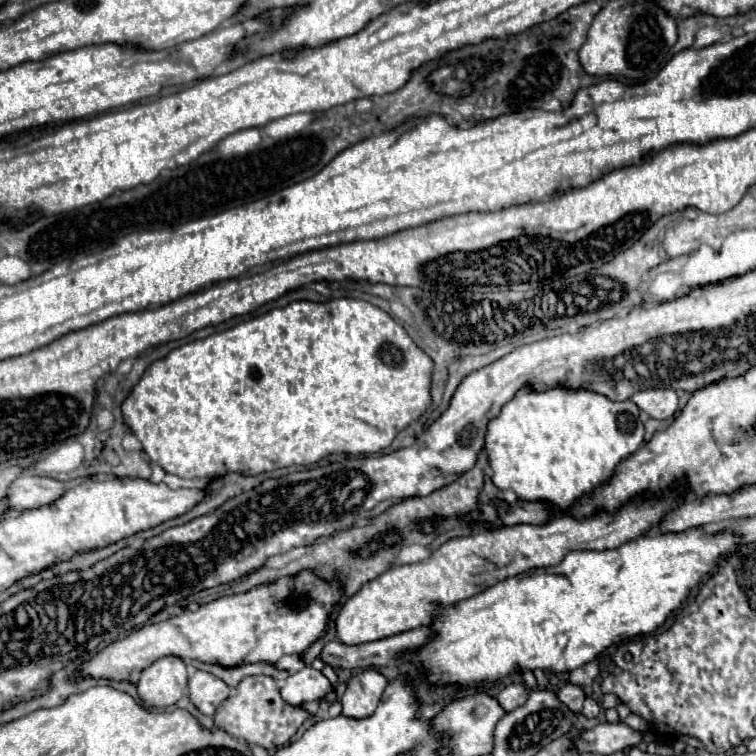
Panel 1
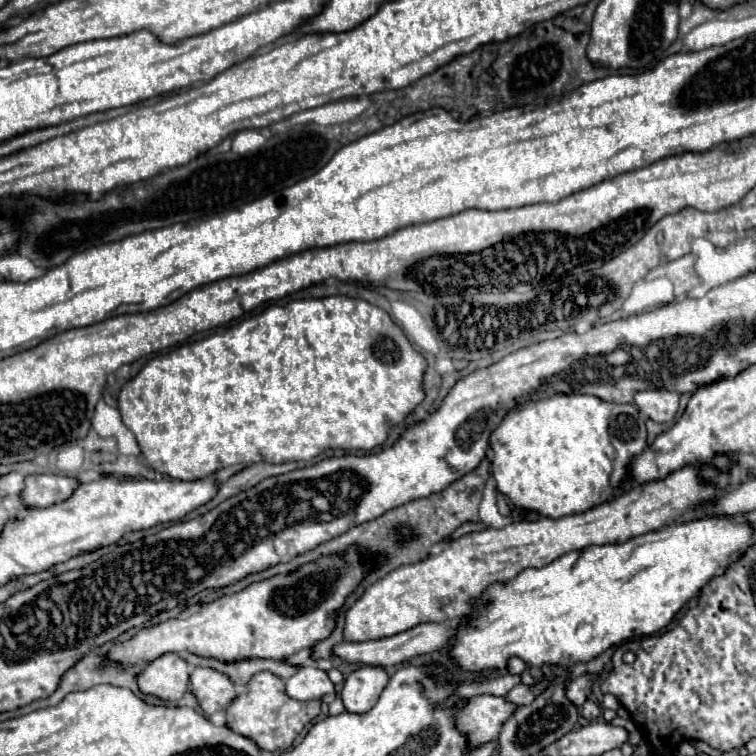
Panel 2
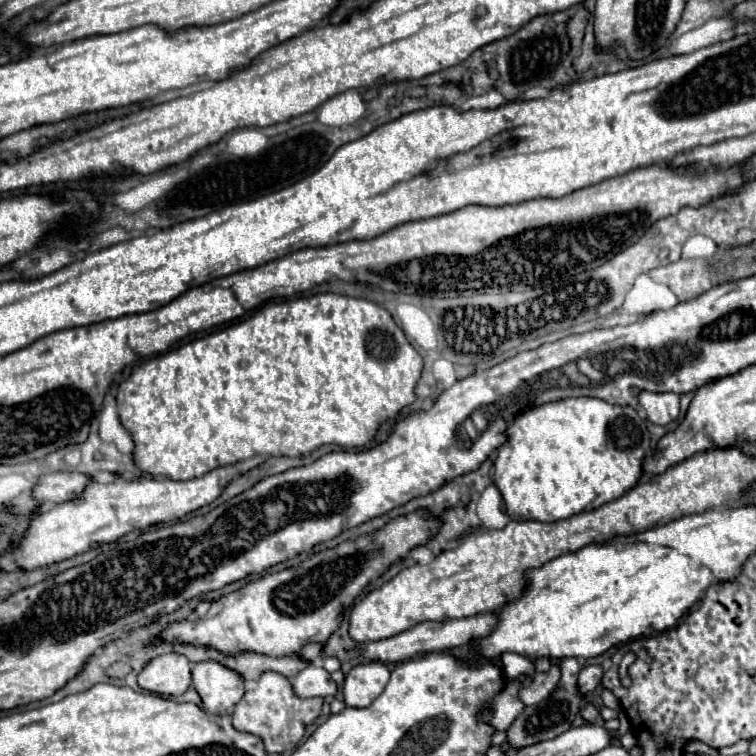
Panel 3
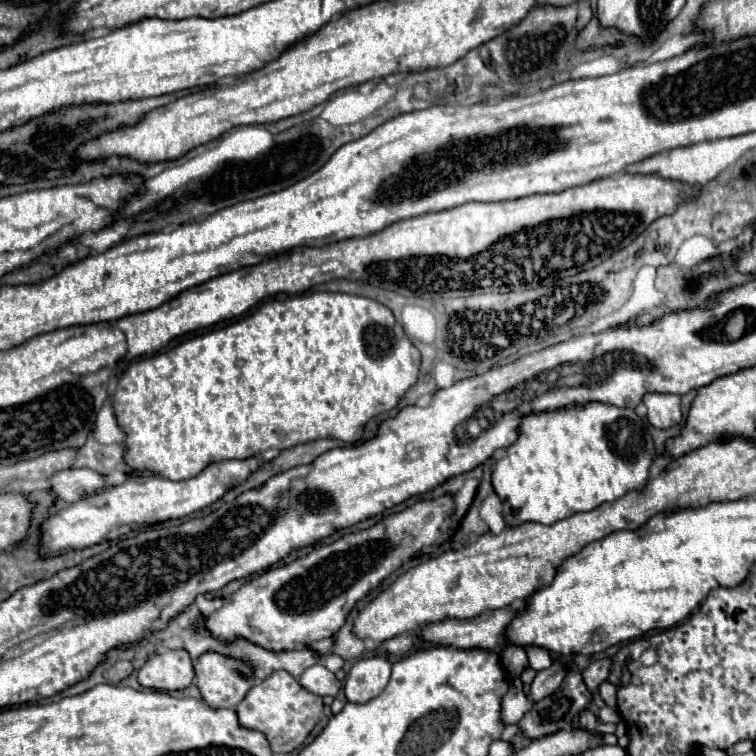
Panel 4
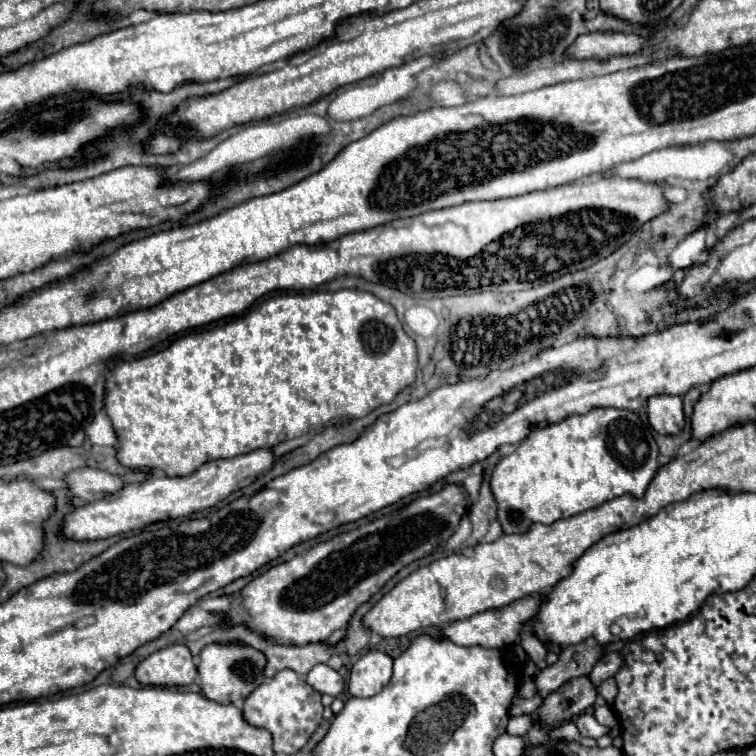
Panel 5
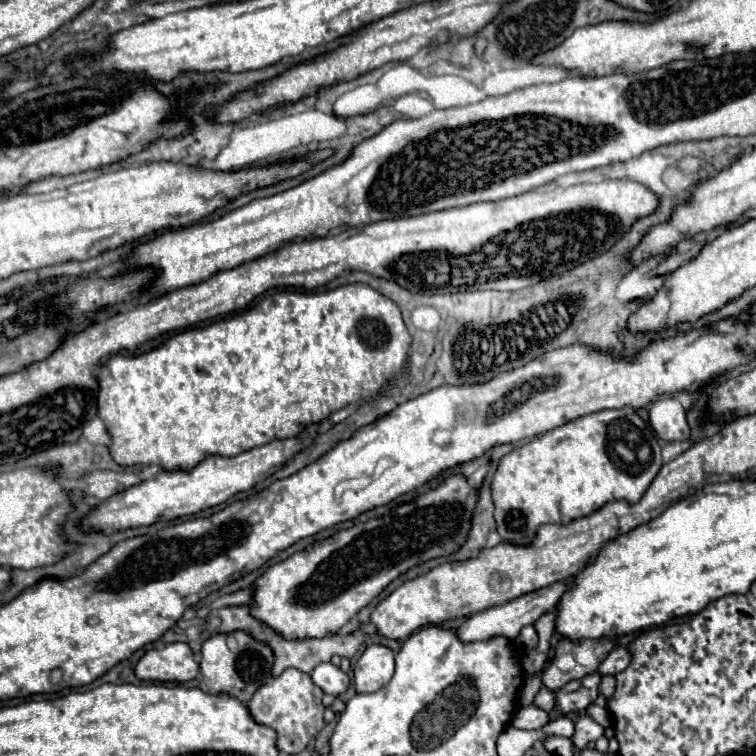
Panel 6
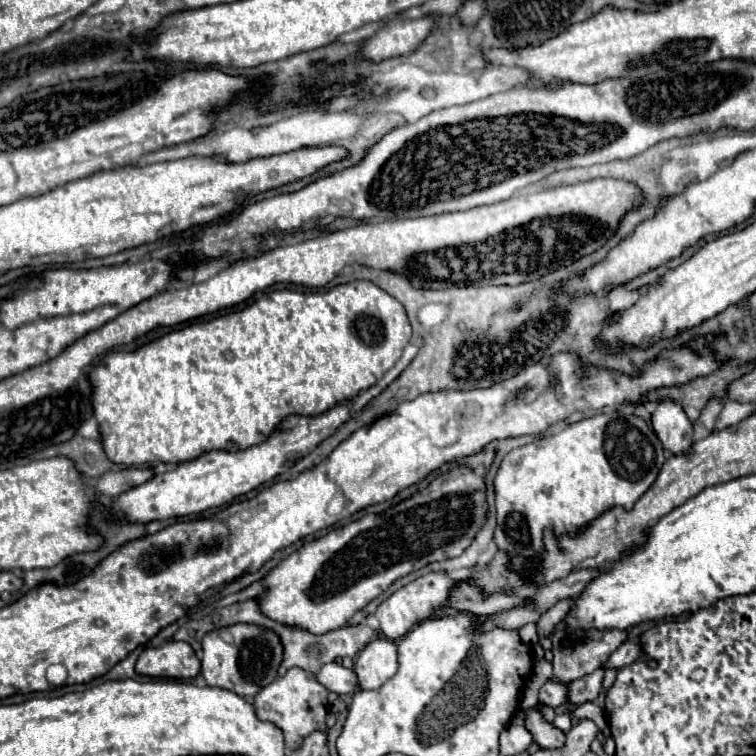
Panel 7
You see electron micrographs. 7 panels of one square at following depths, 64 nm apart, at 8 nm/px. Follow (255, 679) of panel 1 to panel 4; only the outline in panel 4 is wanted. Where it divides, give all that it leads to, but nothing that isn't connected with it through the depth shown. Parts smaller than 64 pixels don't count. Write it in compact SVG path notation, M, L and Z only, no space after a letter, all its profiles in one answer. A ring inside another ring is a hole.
M278 670L270 674L262 684L256 684L238 704L236 712L242 726L266 734L272 752L294 752L304 744L312 728L318 724L322 716L322 698L306 692L306 688L298 684L298 678L286 670Z

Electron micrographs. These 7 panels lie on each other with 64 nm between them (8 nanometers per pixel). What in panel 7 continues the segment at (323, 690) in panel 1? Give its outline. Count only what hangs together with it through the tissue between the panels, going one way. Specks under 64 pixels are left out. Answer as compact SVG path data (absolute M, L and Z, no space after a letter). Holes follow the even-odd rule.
M336 662L324 664L322 670L316 674L316 678L322 686L326 686L330 692L336 692L340 696L352 694L358 690L356 672L350 668L344 668L342 664L336 664Z

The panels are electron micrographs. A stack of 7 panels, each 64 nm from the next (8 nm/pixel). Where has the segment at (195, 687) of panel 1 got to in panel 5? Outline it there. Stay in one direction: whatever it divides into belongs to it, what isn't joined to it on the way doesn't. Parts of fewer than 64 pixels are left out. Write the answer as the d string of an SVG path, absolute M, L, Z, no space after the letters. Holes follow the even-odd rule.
M230 642L230 644L208 644L202 648L200 654L200 664L198 664L198 674L200 674L200 686L204 690L204 696L210 700L216 700L220 704L236 704L242 706L246 696L258 684L262 684L264 678L264 668L266 668L266 656L264 652L244 644L244 642Z

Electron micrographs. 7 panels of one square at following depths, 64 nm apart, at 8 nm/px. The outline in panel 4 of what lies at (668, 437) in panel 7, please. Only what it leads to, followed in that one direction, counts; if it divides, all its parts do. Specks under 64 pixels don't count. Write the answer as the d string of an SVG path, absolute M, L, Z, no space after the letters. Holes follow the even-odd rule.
M646 394L644 404L648 408L648 422L654 428L668 430L682 422L680 396L674 394Z

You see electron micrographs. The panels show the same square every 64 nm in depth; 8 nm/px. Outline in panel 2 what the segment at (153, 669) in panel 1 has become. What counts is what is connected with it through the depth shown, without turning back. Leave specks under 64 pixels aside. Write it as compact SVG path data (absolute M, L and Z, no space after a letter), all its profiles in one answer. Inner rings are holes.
M162 654L152 660L142 674L138 674L138 686L144 694L158 696L166 702L180 700L188 690L188 664L178 654Z

